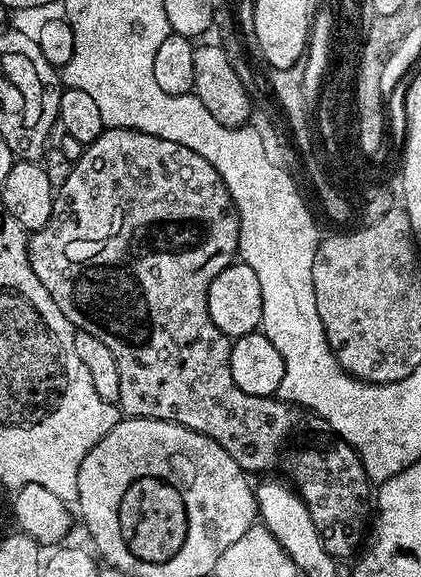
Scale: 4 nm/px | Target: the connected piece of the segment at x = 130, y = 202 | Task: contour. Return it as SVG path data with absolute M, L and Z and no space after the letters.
M106 127L100 133L100 137L96 137L94 143L85 144L82 155L74 161L72 173L68 173L68 181L64 181L64 185L57 188L52 217L48 225L44 225L44 229L33 232L29 236L26 252L32 265L32 273L40 277L40 285L48 289L48 297L56 301L60 313L68 317L68 321L74 328L84 333L92 333L92 337L97 337L104 345L108 345L108 350L116 361L116 369L120 373L120 397L117 406L127 416L135 419L168 421L187 427L189 431L206 435L209 439L217 441L247 473L277 472L274 470L282 463L282 454L290 443L290 434L298 423L300 411L299 408L277 397L244 393L244 389L240 389L240 385L232 381L230 368L232 340L229 335L216 329L216 321L212 321L208 313L208 289L221 271L235 262L238 255L238 210L234 208L234 198L228 193L220 173L208 161L204 161L200 153L188 149L188 145L168 141L152 133L127 127Z

